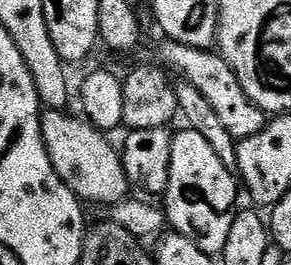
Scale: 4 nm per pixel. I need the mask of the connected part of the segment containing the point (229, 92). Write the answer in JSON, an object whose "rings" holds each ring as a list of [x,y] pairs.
{"rings":[[[165,39],[163,43],[160,48],[160,56],[165,60],[163,63],[169,69],[177,68],[180,71],[179,75],[189,80],[201,92],[202,98],[206,98],[206,102],[214,106],[214,114],[218,114],[222,126],[226,126],[233,140],[237,142],[245,140],[264,129],[265,112],[248,97],[246,90],[242,90],[234,70],[225,62],[219,51],[186,46],[169,39]]]}

